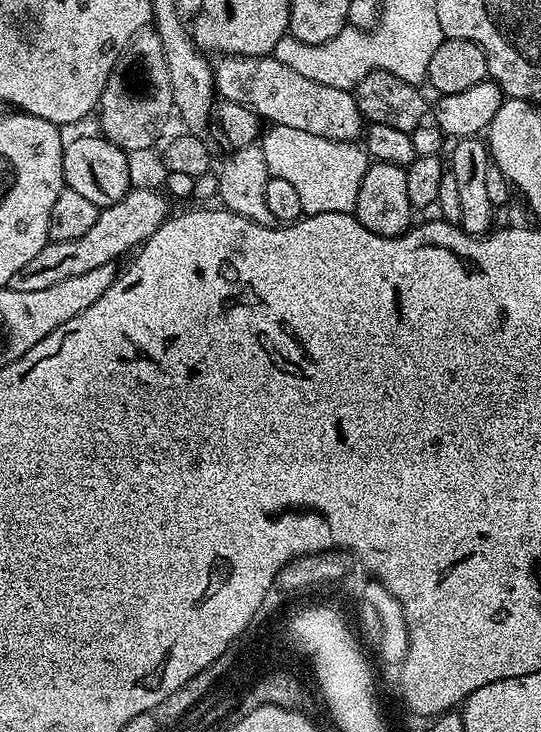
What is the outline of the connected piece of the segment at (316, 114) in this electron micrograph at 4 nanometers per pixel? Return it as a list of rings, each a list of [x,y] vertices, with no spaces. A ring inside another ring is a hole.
[[[223,55],[219,60],[215,63],[213,76],[221,99],[246,105],[269,123],[293,127],[318,138],[353,143],[361,137],[364,119],[355,95],[349,89],[313,82],[278,62],[275,56]]]

